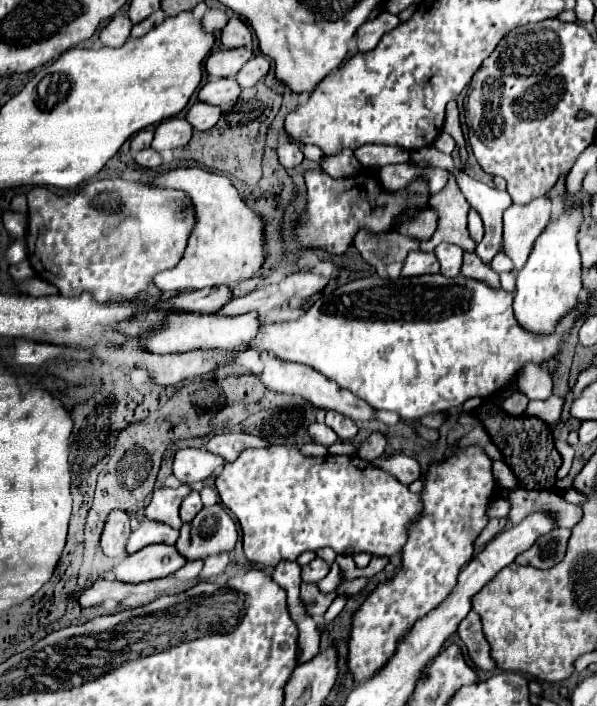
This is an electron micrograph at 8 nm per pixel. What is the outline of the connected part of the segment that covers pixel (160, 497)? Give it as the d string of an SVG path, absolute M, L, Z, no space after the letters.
M182 484L180 488L160 488L154 490L150 504L146 506L144 516L150 520L160 520L170 524L172 528L180 528L182 520L178 516L178 508L182 500L192 492L188 484Z

